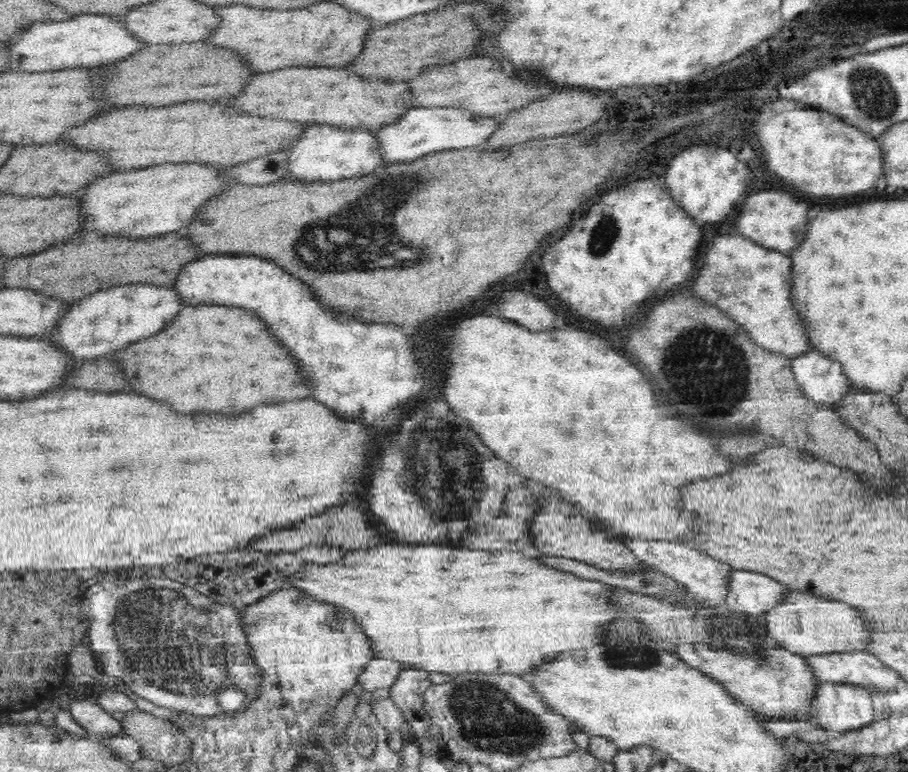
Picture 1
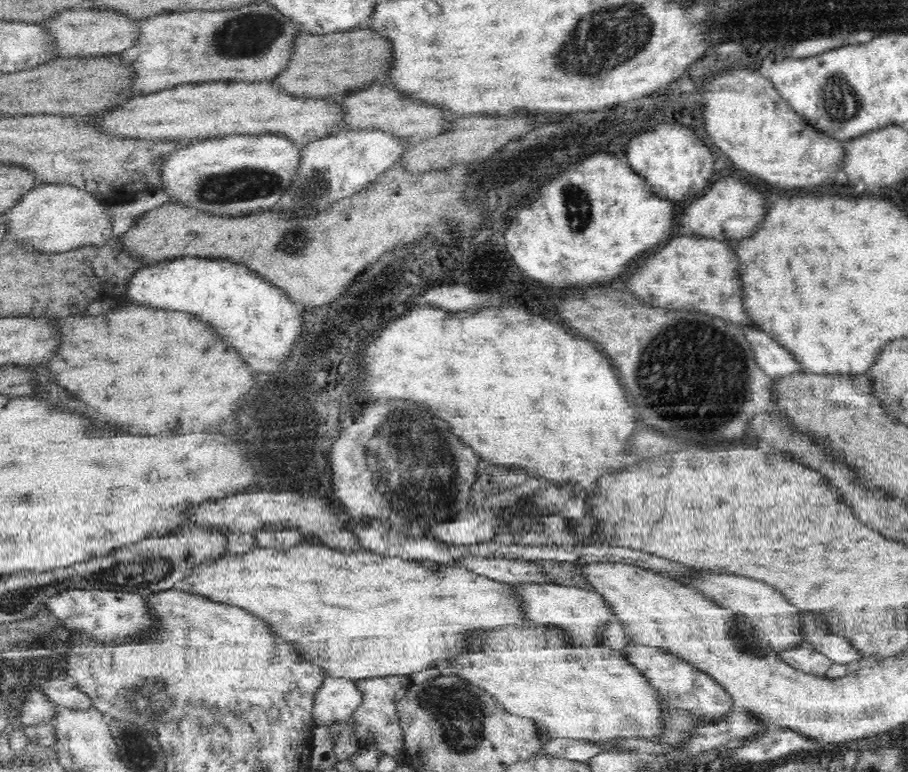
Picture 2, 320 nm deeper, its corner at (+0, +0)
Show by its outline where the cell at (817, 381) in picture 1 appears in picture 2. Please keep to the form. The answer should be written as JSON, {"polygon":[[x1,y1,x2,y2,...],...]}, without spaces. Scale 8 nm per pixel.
{"polygon":[[740,325,740,328,746,333,752,349,754,349,756,363,764,369,768,377,775,380,788,379,803,373,802,365,798,359,792,356,790,350,786,350,774,338,770,338,770,334,754,330,749,325]]}

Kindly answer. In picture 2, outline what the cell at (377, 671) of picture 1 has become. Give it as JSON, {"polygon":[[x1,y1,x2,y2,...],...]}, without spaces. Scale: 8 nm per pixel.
{"polygon":[[328,676,316,696,316,726,351,718,360,704,364,704,364,691,356,679]]}

